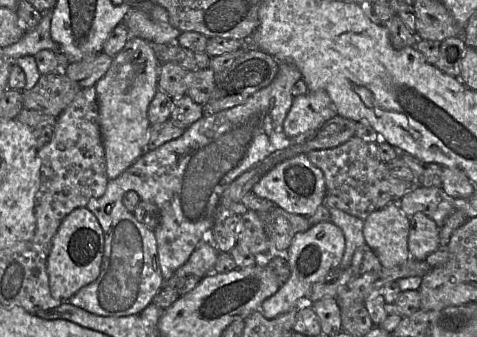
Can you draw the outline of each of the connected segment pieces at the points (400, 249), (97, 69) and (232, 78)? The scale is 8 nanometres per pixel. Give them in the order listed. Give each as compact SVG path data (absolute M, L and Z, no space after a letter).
M391 202L383 209L376 209L364 220L365 243L374 251L384 268L393 268L409 259L409 221L410 216L401 211L398 202Z
M100 51L81 61L70 62L65 74L82 89L94 86L108 71L112 60L112 57Z
M248 48L230 67L216 73L215 88L206 104L204 112L214 114L243 103L255 92L272 83L279 71L279 62L258 48Z

